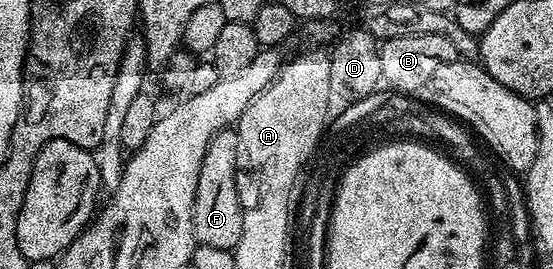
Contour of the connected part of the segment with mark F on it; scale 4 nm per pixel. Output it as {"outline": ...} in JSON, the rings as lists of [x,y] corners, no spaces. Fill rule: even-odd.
{"outline":[[[229,127],[222,130],[213,139],[210,147],[206,147],[206,153],[202,159],[202,171],[198,171],[198,187],[192,208],[192,234],[201,245],[235,250],[238,239],[242,239],[242,219],[244,218],[245,206],[240,205],[240,189],[236,186],[236,153],[238,157],[239,143],[239,132],[235,128]]]}

